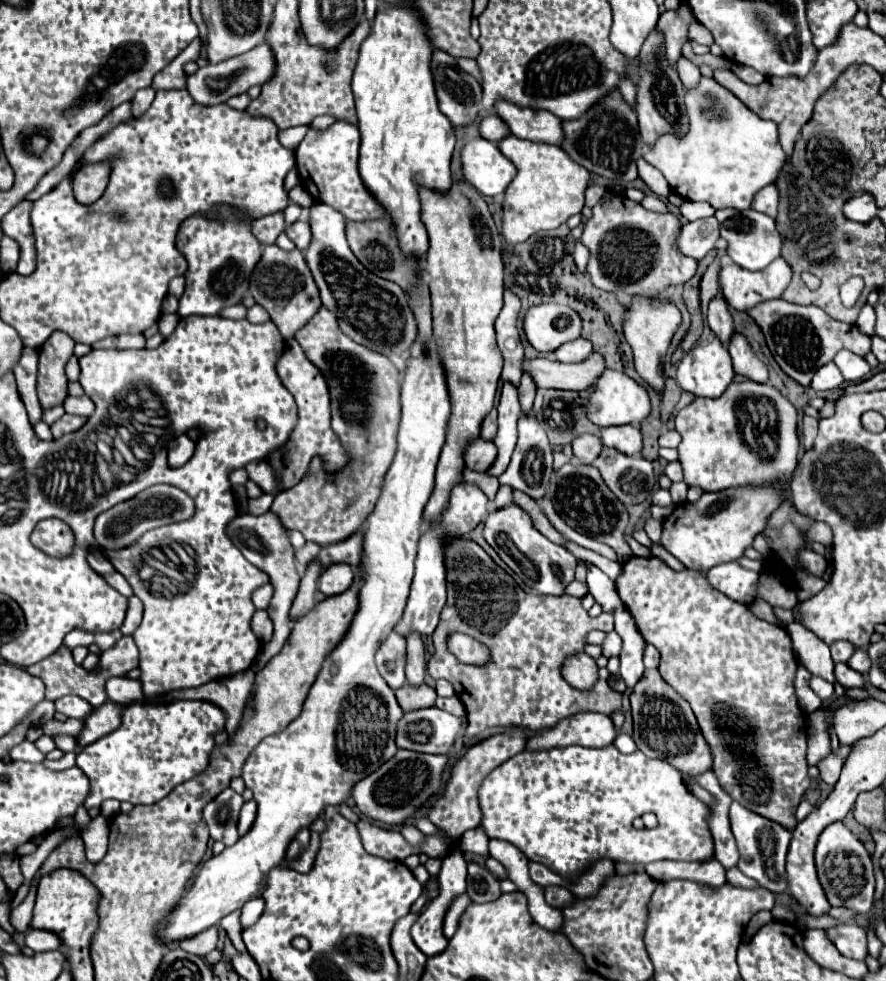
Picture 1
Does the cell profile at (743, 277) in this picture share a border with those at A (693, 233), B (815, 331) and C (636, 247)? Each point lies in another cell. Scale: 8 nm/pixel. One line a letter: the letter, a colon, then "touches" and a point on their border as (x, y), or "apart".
A: apart
B: touches (762, 302)
C: apart

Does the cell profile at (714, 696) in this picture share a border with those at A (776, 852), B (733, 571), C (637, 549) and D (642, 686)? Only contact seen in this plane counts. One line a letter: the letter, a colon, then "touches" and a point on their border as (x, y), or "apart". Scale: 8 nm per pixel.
A: touches (762, 816)
B: touches (722, 592)
C: touches (641, 556)
D: touches (693, 714)

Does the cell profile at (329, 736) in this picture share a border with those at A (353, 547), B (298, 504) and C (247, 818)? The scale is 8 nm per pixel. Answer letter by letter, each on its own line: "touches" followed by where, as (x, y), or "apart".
A: touches (361, 548)
B: touches (393, 457)
C: touches (255, 817)

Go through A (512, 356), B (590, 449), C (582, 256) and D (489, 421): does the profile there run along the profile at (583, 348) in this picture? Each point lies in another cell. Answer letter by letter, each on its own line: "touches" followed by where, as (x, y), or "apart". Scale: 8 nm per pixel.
A: apart
B: apart
C: apart
D: apart

